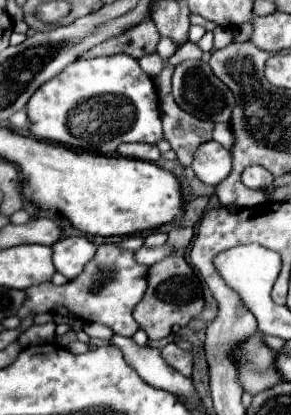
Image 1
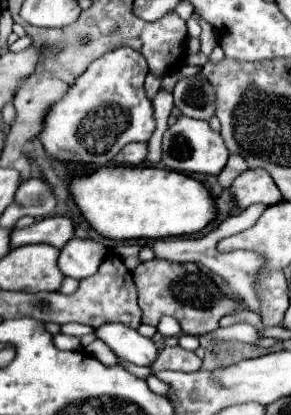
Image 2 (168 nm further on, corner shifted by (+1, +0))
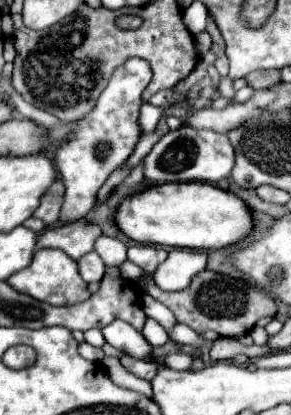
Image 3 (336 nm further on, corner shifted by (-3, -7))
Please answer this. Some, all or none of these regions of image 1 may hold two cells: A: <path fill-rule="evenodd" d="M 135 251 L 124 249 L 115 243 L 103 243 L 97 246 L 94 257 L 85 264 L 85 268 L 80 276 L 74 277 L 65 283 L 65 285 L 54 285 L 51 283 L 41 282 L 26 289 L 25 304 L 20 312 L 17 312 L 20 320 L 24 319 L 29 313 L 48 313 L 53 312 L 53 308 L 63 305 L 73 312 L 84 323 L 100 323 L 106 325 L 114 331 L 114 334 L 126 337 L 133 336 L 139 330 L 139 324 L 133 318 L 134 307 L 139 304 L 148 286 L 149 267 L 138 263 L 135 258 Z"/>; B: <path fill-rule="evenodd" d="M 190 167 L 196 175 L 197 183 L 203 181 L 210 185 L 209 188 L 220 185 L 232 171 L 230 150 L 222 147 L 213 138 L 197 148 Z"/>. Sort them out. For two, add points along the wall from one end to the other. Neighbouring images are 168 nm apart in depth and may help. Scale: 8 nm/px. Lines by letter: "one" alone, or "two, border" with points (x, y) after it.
A: one
B: one

